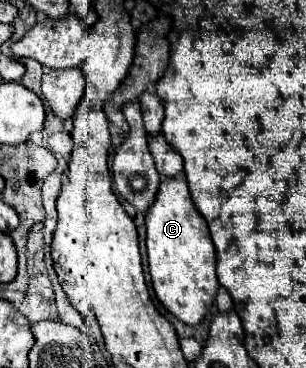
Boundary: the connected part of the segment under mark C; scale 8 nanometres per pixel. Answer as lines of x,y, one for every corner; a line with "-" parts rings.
166,177
158,187
158,197
146,213
146,245
152,287
160,303
188,325
198,325
216,297
216,257
214,245
208,233
206,219
194,207
188,183
182,177

